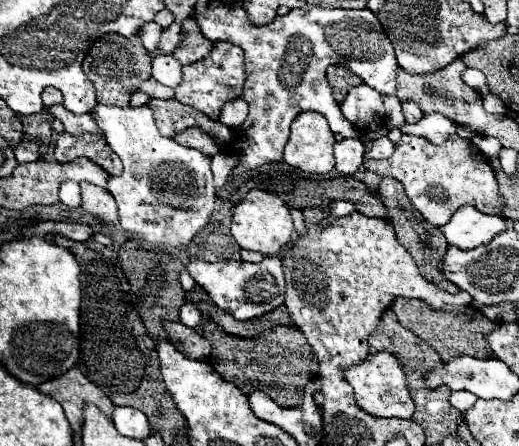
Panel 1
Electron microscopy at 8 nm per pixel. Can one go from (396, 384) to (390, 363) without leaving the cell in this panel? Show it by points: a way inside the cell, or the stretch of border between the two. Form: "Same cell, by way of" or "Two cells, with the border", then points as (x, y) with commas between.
Same cell, by way of (395, 374)

